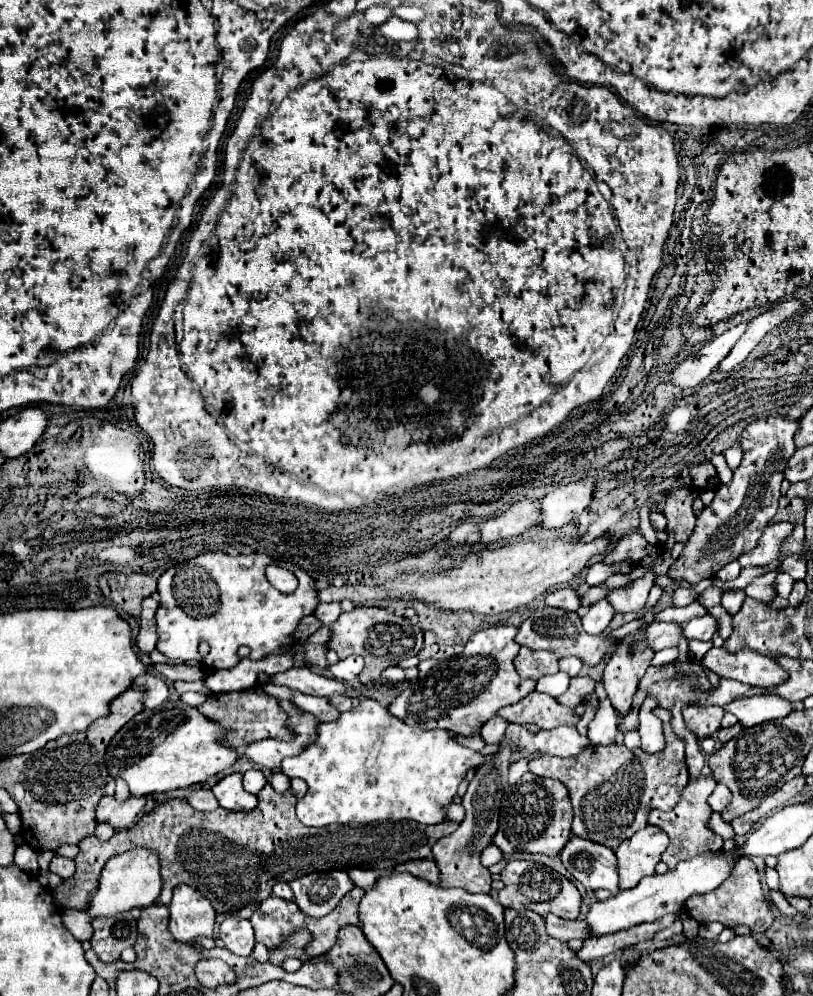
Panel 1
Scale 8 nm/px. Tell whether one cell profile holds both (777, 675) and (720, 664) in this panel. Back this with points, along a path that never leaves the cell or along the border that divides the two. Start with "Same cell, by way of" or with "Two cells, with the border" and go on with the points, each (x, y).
Same cell, by way of (756, 671), (745, 659), (733, 663)

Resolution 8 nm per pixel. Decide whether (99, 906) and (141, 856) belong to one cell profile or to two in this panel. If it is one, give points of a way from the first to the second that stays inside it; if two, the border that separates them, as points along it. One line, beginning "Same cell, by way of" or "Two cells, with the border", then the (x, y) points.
Same cell, by way of (129, 887)

